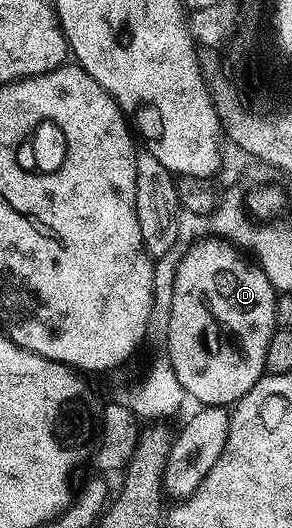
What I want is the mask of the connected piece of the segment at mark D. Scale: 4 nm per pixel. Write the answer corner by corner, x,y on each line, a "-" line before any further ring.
221,236
205,238
188,250
176,272
171,322
164,331
168,361
187,395
202,406
233,407
266,373
268,340
276,329
276,291
261,266
238,254
239,247

